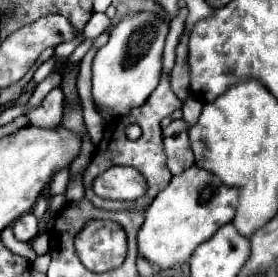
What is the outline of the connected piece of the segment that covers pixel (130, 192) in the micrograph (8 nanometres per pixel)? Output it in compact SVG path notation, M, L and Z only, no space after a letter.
M118 165L110 167L94 179L94 193L102 199L114 201L136 201L144 197L148 183L134 167Z

